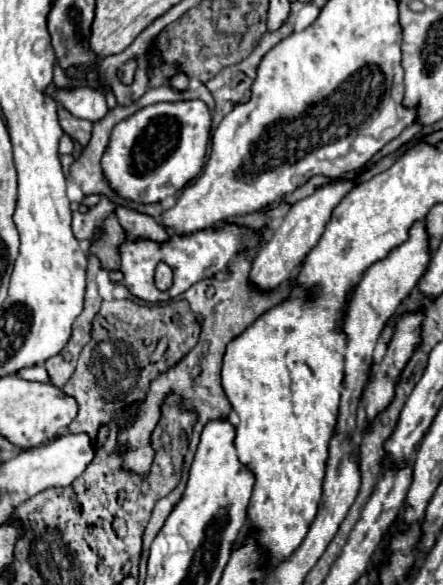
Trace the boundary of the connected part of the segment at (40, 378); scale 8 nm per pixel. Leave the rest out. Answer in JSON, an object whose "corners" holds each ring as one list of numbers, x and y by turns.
{"corners":[[40,364,40,366,30,366,28,370,20,370,20,374,16,374,24,380,36,380,36,382,50,382,50,376,46,372,46,368]]}

